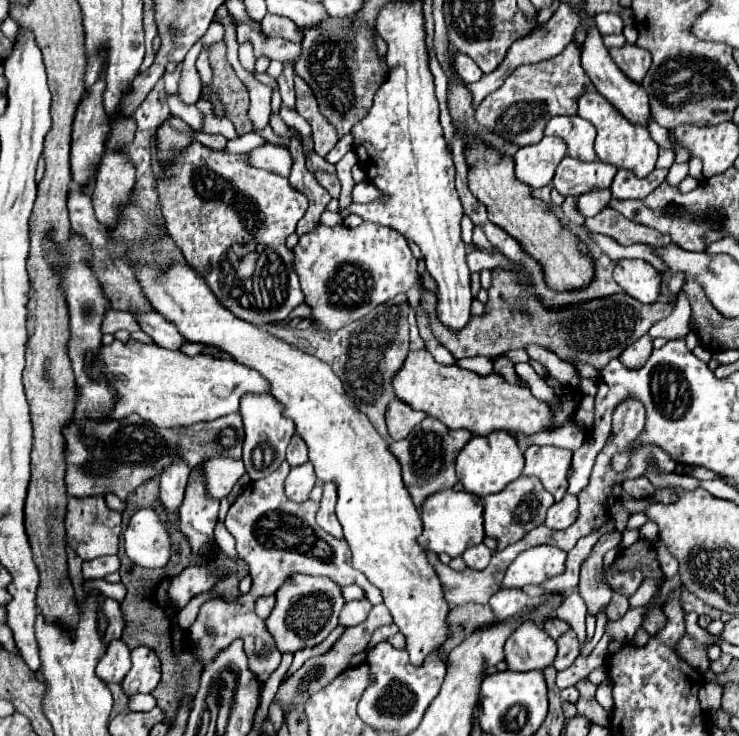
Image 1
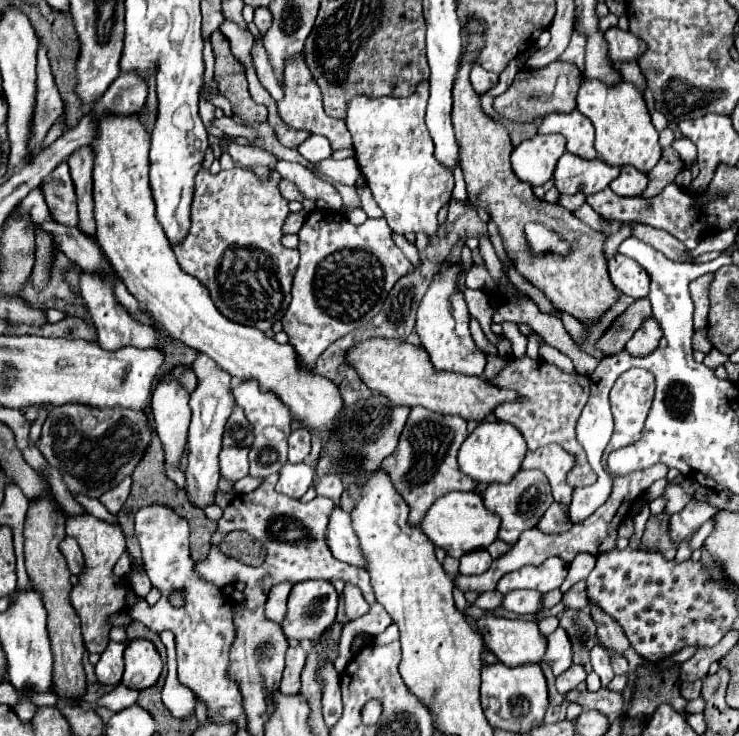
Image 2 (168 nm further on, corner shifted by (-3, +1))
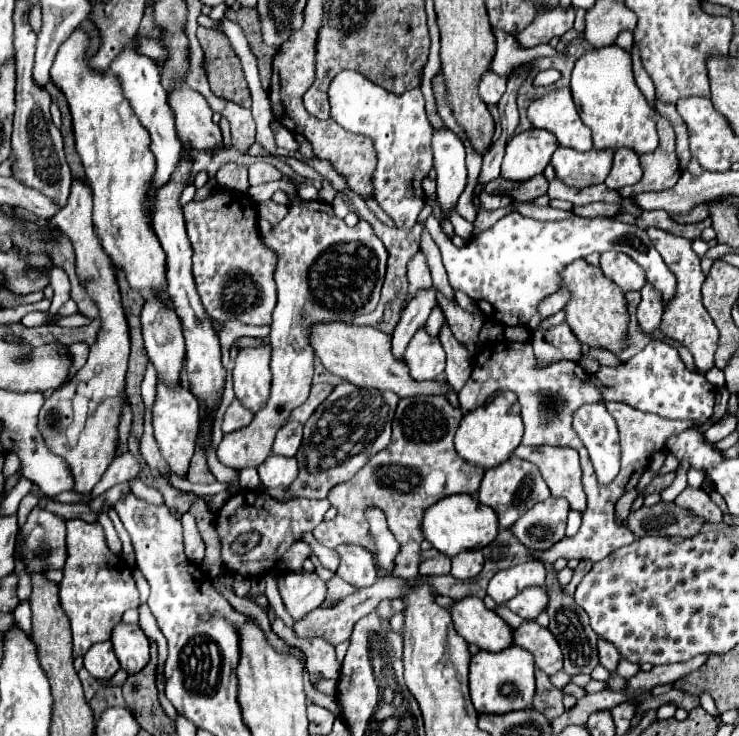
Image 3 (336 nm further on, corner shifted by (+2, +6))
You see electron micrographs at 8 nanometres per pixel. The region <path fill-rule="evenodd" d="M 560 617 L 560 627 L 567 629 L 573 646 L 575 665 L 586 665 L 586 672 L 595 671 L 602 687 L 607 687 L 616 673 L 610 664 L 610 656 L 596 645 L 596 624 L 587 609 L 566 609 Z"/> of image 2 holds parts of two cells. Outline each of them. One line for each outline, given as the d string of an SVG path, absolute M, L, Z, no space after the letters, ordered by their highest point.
M566 609L560 617L560 627L567 629L573 646L575 665L586 665L586 672L591 672L589 652L596 646L596 624L587 609Z
M596 645L594 648L591 648L589 658L592 671L595 671L595 673L599 675L601 686L607 687L614 676L616 676L616 673L613 673L610 664L610 656L601 648L601 646Z

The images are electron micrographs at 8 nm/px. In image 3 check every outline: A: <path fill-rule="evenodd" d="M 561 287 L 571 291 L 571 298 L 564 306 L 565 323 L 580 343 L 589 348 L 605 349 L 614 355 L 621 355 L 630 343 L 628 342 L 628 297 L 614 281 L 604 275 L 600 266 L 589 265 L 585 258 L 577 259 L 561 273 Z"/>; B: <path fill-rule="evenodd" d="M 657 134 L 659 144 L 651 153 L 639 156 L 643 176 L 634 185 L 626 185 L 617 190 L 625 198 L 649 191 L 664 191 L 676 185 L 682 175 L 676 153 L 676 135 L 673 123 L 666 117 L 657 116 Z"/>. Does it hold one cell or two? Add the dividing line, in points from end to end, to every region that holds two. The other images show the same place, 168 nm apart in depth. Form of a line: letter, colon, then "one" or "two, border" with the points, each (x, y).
A: one
B: one

